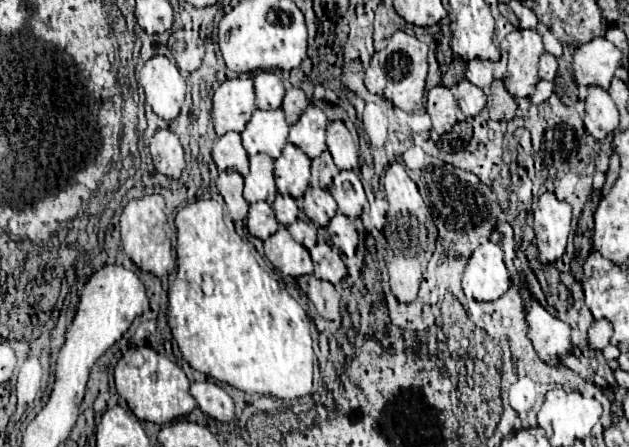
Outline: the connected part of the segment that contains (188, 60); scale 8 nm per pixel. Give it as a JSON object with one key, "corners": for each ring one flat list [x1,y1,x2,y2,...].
{"corners":[[176,30,168,38,168,50,182,72,194,72,202,62,204,42,194,30]]}

